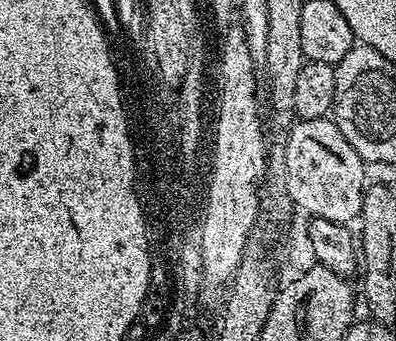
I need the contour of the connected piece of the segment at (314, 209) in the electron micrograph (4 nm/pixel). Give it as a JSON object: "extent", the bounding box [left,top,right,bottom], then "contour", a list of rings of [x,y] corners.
{"extent":[284,117,367,223],"contour":[[[329,117],[295,120],[286,134],[284,179],[286,194],[299,210],[310,217],[328,219],[332,223],[354,223],[362,212],[362,194],[366,192],[367,162],[340,135],[340,127]]]}

